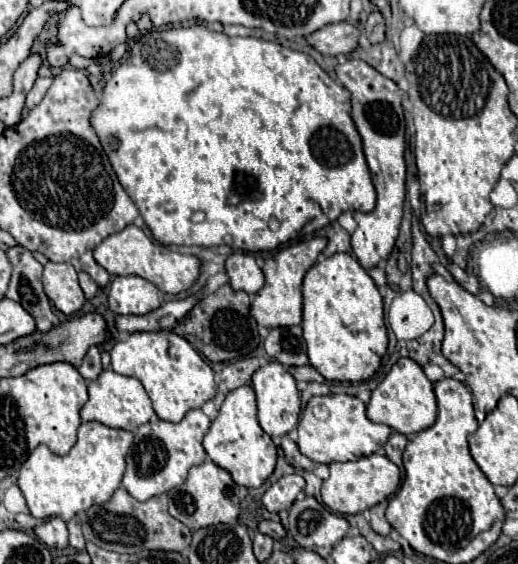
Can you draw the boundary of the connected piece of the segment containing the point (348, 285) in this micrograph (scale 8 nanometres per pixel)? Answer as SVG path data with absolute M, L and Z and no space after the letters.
M352 254L320 258L304 276L304 340L310 364L326 378L362 382L374 376L388 348L383 298L374 280Z

